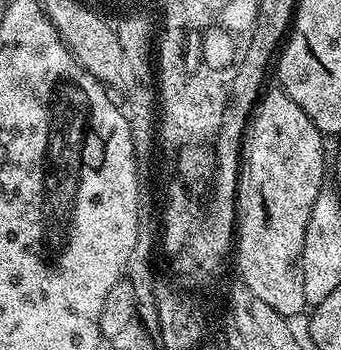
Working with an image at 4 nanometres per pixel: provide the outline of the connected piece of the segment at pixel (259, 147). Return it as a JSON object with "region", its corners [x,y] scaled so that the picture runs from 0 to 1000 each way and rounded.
{"region":[[[780,254],[745,300],[707,409],[701,517],[695,526],[695,629],[689,637],[689,731],[710,814],[806,889],[845,909],[865,909],[900,854],[889,846],[883,723],[900,663],[900,629],[912,629],[912,594],[947,551],[941,506],[953,497],[953,417],[947,389],[924,354],[842,274],[833,257]]]}

